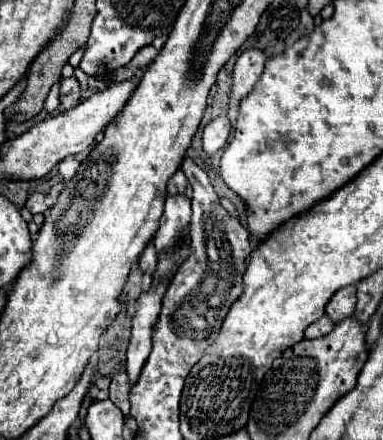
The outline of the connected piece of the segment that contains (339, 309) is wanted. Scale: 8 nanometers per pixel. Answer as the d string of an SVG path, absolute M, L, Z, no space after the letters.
M349 285L349 287L343 287L339 289L331 301L327 303L327 317L333 321L333 323L341 323L343 319L351 317L353 311L355 311L355 303L357 303L357 297L355 297L355 285Z

